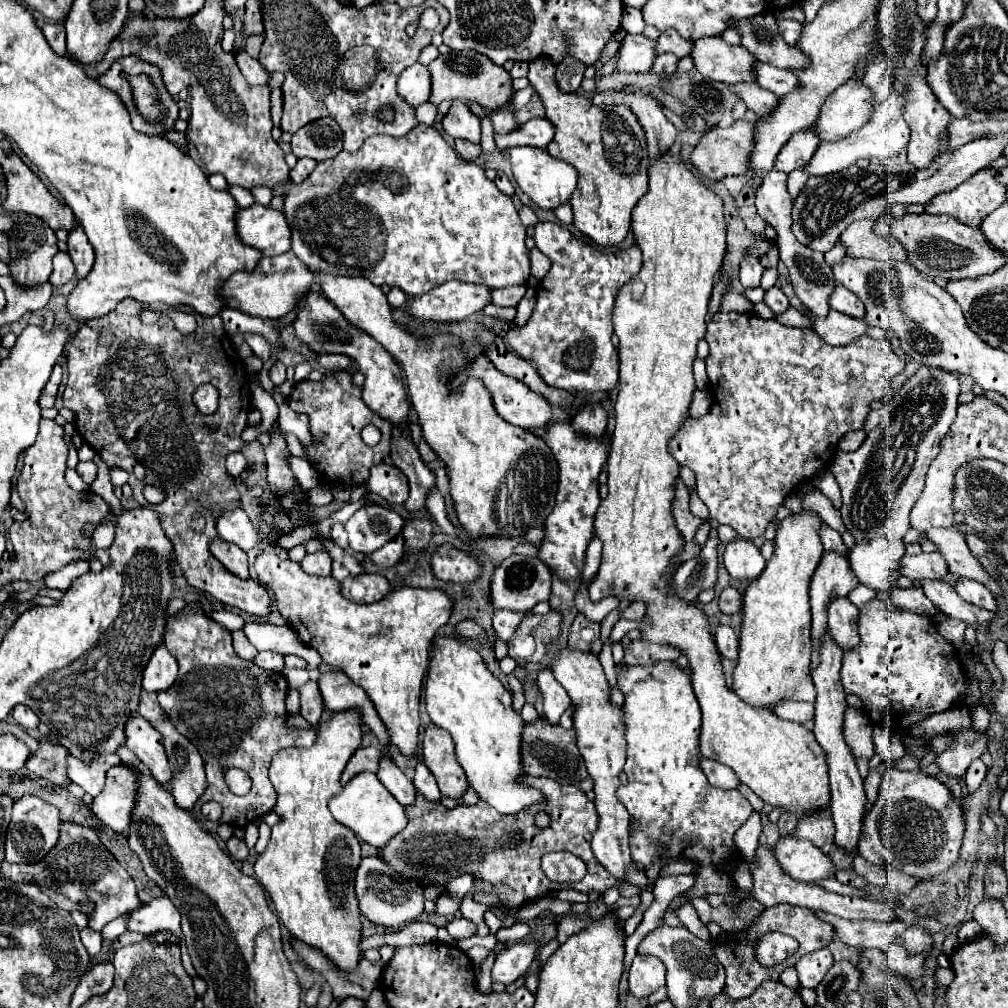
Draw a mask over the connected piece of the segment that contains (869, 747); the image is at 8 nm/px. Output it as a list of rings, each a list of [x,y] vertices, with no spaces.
[[[847,707],[845,711],[845,727],[843,727],[843,739],[847,747],[851,749],[853,757],[873,757],[873,741],[871,741],[873,725],[859,713],[859,709]]]

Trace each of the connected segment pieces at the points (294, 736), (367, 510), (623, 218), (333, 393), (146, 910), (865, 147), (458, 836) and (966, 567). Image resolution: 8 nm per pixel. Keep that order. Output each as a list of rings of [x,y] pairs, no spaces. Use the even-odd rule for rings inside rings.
[[[195,603],[187,605],[181,617],[167,621],[165,645],[179,663],[179,675],[169,689],[157,693],[157,703],[165,711],[165,717],[177,725],[181,735],[199,749],[207,773],[207,791],[193,807],[193,817],[211,833],[215,833],[219,823],[245,827],[247,823],[259,821],[275,805],[275,789],[267,777],[273,753],[295,745],[311,747],[315,743],[315,731],[285,729],[285,697],[289,689],[285,677],[241,659],[233,651],[231,633],[211,617],[195,611]],[[223,767],[239,767],[251,777],[253,787],[245,797],[237,797],[227,789],[223,781]],[[205,801],[217,801],[223,807],[219,823],[211,823],[201,815],[201,805]]]
[[[381,505],[359,507],[353,517],[345,523],[349,533],[349,547],[359,553],[373,553],[387,541],[401,533],[403,519]]]
[[[547,57],[529,63],[527,79],[541,97],[547,119],[555,127],[555,137],[547,145],[547,153],[575,165],[579,171],[579,185],[569,201],[575,213],[573,225],[601,247],[619,245],[629,233],[633,207],[647,191],[649,155],[639,119],[627,105],[621,105],[621,115],[613,117],[619,113],[617,109],[605,111],[595,107],[587,97],[561,93],[555,87],[555,65]]]
[[[349,371],[339,373],[327,373],[319,383],[313,381],[301,381],[295,385],[293,393],[287,399],[289,407],[297,413],[307,413],[311,419],[311,433],[313,437],[319,437],[321,443],[315,443],[313,447],[305,449],[309,459],[315,461],[315,469],[325,481],[339,481],[343,485],[361,485],[369,477],[369,467],[381,463],[385,455],[389,455],[389,441],[391,441],[391,423],[383,417],[379,417],[375,411],[371,411],[363,397],[361,387],[353,383],[353,377]],[[373,423],[381,431],[381,441],[377,447],[367,447],[359,433],[361,429]]]
[[[159,897],[159,899],[151,901],[149,905],[143,905],[141,909],[137,909],[135,913],[129,915],[127,931],[137,931],[141,935],[149,935],[149,933],[155,933],[159,929],[171,929],[171,931],[177,933],[181,942],[180,950],[183,967],[189,975],[198,976],[185,947],[183,933],[181,927],[179,927],[179,913],[167,897]]]
[[[891,95],[883,105],[879,105],[871,119],[855,129],[851,135],[847,135],[843,141],[835,141],[835,143],[819,143],[815,155],[811,157],[809,165],[805,167],[811,175],[827,175],[827,173],[837,173],[837,171],[843,171],[851,165],[855,165],[857,159],[871,159],[871,157],[877,157],[877,159],[891,159],[903,151],[907,151],[907,145],[909,145],[909,125],[903,121],[903,117],[899,117],[899,109],[897,105],[899,99],[895,95]]]
[[[521,777],[523,785],[529,785],[543,793],[543,801],[515,813],[503,815],[487,801],[479,799],[475,805],[459,803],[453,809],[443,807],[437,801],[427,801],[419,791],[415,803],[405,809],[409,823],[397,833],[385,847],[379,849],[379,859],[383,859],[395,873],[403,879],[413,881],[417,885],[433,885],[439,887],[447,883],[451,877],[471,873],[475,881],[479,881],[483,893],[493,893],[499,897],[501,905],[507,909],[517,909],[535,899],[549,897],[553,891],[563,889],[557,883],[549,881],[541,871],[541,857],[551,851],[569,851],[585,861],[587,873],[593,873],[593,889],[607,891],[617,883],[617,879],[599,865],[591,851],[591,837],[597,831],[599,819],[595,805],[587,801],[585,793],[575,785],[561,785],[547,777]],[[537,811],[545,811],[551,815],[553,823],[549,829],[539,829],[533,823],[533,815]]]
[[[931,529],[925,535],[927,535],[927,539],[931,539],[937,545],[937,549],[945,557],[951,573],[985,583],[985,585],[989,585],[991,593],[997,599],[1001,597],[1001,589],[999,589],[997,579],[993,579],[989,573],[985,573],[983,567],[979,565],[979,561],[971,555],[971,551],[963,539],[963,533],[953,531],[953,529]]]

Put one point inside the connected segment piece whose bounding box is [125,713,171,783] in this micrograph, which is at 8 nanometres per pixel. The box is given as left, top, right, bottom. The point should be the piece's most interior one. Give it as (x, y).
(143, 739)

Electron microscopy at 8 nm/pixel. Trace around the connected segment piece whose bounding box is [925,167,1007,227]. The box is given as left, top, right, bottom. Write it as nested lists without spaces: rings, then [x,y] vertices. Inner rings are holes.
[[[985,169],[987,173],[975,173],[971,179],[967,179],[953,191],[945,191],[939,193],[929,203],[925,205],[925,212],[934,215],[945,214],[969,227],[979,227],[983,217],[987,217],[991,211],[995,211],[997,207],[1001,207],[1005,203],[1005,193],[1007,193],[1007,185],[1003,185],[1001,181],[997,181],[999,171],[997,169]]]

